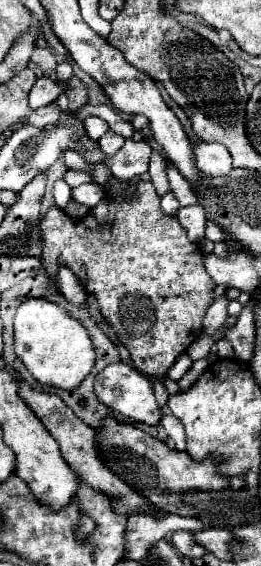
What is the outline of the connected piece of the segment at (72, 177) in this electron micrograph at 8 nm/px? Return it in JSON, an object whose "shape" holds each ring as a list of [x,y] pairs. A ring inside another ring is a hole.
{"shape":[[[65,171],[65,175],[63,175],[63,181],[67,183],[67,185],[71,185],[71,187],[75,187],[75,185],[81,185],[81,183],[89,183],[89,181],[93,181],[91,179],[91,175],[87,175],[87,173],[77,173],[77,171]]]}

